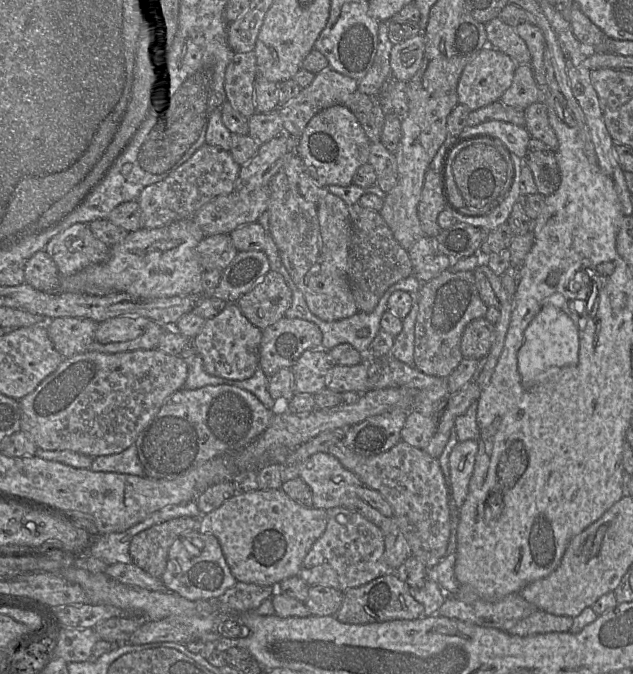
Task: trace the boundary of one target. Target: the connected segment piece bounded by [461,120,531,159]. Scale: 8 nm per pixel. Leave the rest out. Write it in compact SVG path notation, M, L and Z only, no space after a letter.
M490 120L472 127L466 127L461 134L463 136L492 135L520 159L524 158L531 138L525 127L499 120Z

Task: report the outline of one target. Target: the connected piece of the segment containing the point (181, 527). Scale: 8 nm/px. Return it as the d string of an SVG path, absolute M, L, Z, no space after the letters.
M182 516L139 532L132 538L129 547L133 563L151 576L161 578L171 546L183 532L198 531L199 519Z

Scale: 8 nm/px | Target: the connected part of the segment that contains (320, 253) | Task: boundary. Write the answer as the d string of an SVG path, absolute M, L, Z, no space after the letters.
M296 153L287 159L272 177L269 232L278 249L281 262L302 293L312 314L325 321L339 321L358 312L347 278L351 244L349 206L316 184Z

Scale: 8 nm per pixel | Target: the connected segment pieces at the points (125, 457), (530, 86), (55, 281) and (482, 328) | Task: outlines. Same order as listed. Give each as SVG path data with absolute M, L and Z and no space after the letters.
M135 444L118 454L95 457L89 469L95 472L111 472L145 477Z
M530 64L517 65L512 83L499 101L507 106L520 109L539 102L539 90Z
M44 250L36 252L26 263L25 284L44 292L58 293L60 280L56 263Z
M485 317L471 321L463 331L460 350L463 358L480 360L490 351L495 328Z

